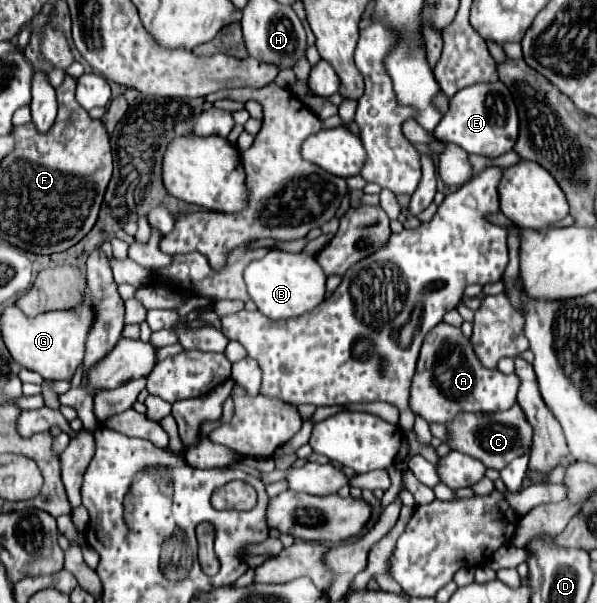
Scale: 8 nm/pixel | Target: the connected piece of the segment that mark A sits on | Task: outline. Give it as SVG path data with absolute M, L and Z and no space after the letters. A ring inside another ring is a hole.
M439 322L425 336L417 372L411 386L411 408L421 414L429 424L449 422L459 410L467 412L503 412L515 404L519 390L519 376L503 374L499 370L487 370L477 360L469 338L459 328Z

